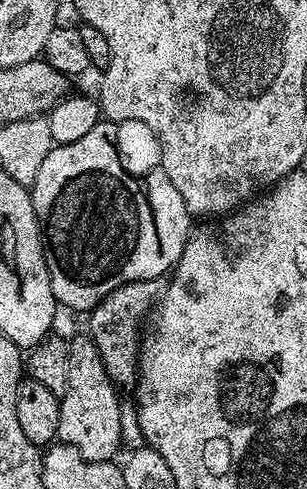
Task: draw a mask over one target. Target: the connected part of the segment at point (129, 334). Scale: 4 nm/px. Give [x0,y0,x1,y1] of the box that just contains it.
[89,279,164,387]

